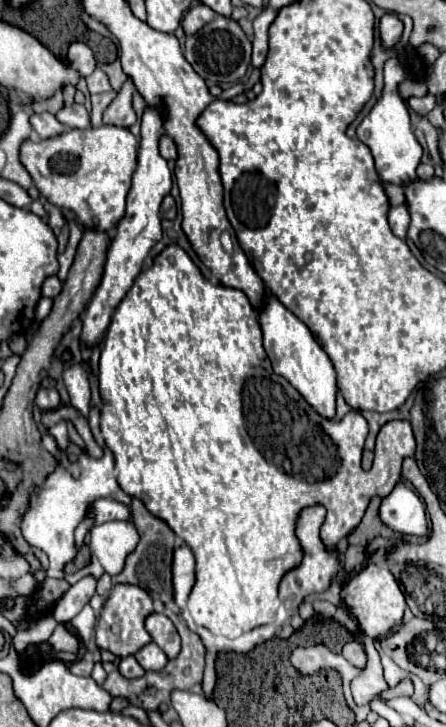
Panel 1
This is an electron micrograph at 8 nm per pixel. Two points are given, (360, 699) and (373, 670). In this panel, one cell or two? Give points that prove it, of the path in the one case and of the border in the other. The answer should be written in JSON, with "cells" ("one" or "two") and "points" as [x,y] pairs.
{"cells":"one","points":[[362,685]]}

